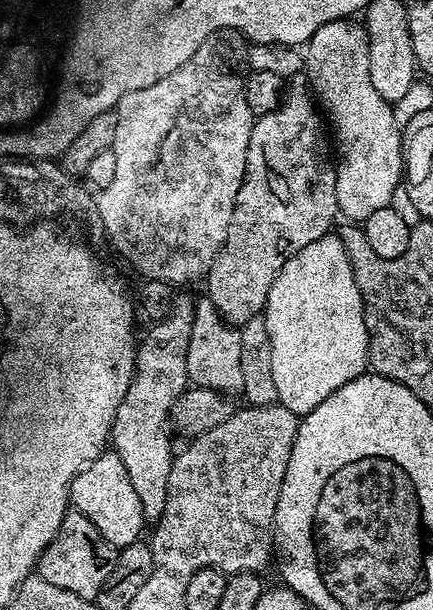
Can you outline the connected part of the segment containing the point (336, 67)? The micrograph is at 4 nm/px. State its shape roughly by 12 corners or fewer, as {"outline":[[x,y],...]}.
{"outline":[[351,18],[308,39],[308,86],[338,148],[339,214],[391,204],[404,173],[393,104]]}

